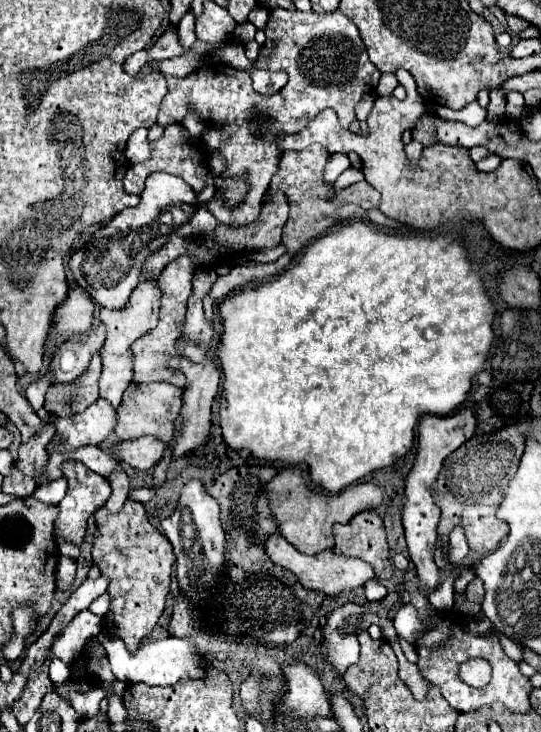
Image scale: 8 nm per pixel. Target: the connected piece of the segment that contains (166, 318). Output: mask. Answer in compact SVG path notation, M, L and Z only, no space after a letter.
M180 256L176 260L172 260L166 270L162 270L158 284L162 290L162 304L160 304L160 312L158 312L158 326L154 330L150 330L148 334L140 336L132 346L132 358L134 358L134 382L170 382L178 388L186 386L186 376L176 370L166 366L166 358L168 358L168 350L174 350L174 342L182 332L184 326L184 314L186 314L186 300L192 292L192 274L194 274L194 262L190 256Z

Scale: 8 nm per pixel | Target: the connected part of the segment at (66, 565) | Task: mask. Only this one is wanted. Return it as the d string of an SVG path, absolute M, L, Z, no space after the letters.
M65 556L60 557L56 571L58 590L65 591L72 586L76 569L76 563L71 558Z

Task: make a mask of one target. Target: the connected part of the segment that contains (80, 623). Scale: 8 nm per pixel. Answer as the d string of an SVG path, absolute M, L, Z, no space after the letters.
M90 610L80 612L70 626L66 626L60 638L54 644L54 654L62 660L74 660L80 656L82 646L92 638L98 636L102 630L102 618L94 616Z

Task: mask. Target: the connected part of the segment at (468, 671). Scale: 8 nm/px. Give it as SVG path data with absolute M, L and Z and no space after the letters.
M472 658L460 666L460 678L475 688L482 688L490 682L490 672L490 664L482 658Z

